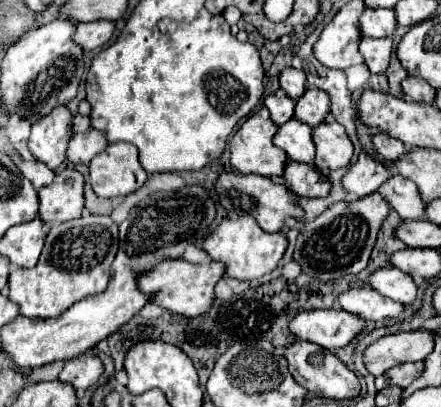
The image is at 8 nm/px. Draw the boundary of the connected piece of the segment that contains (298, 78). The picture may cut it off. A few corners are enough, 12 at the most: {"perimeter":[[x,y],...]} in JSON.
{"perimeter":[[284,68],[280,86],[292,100],[306,92],[304,70]]}

